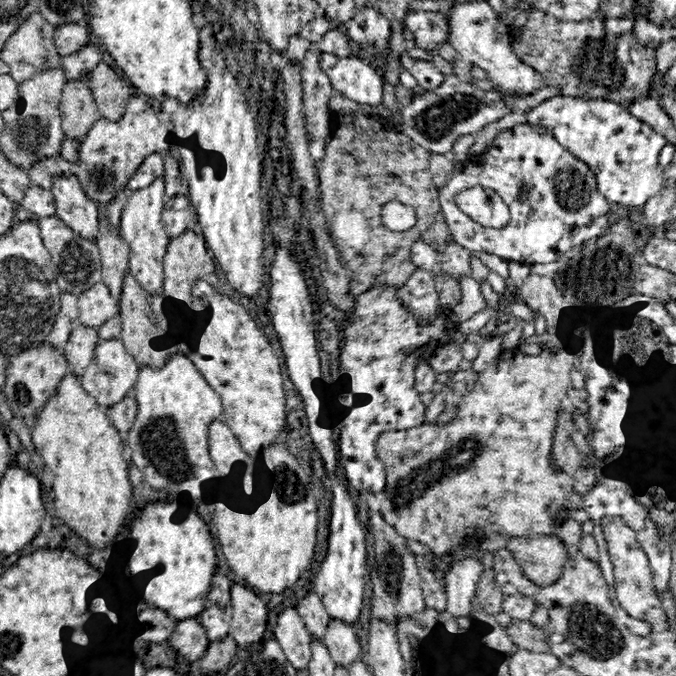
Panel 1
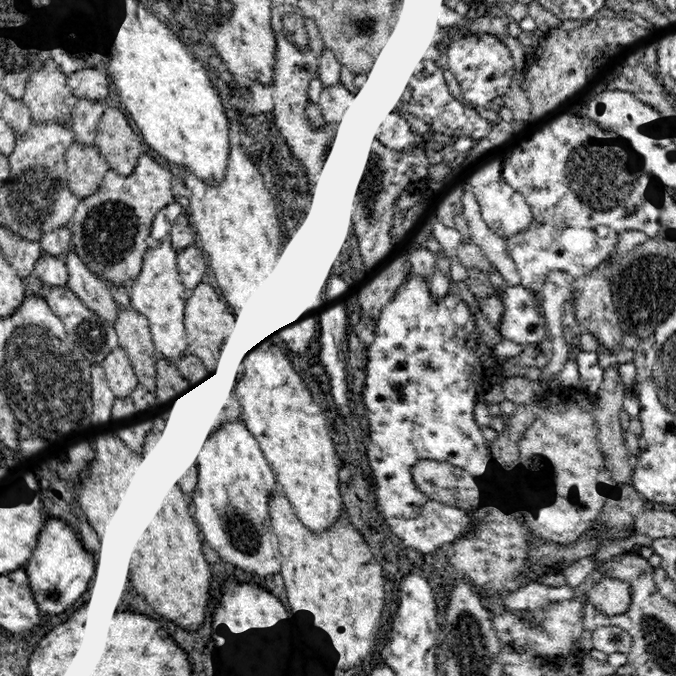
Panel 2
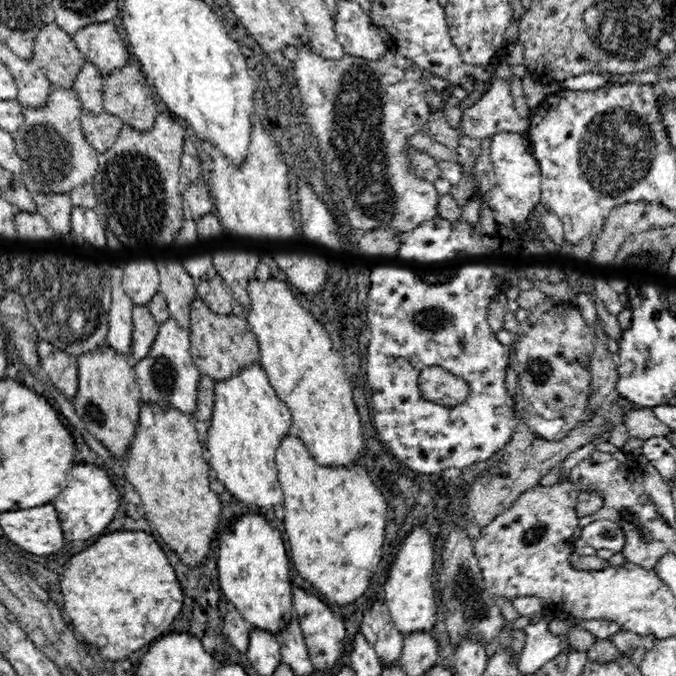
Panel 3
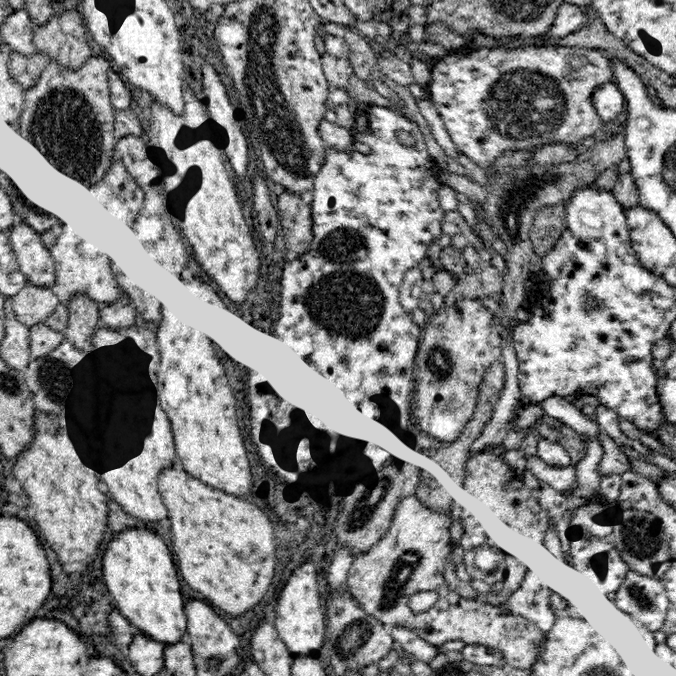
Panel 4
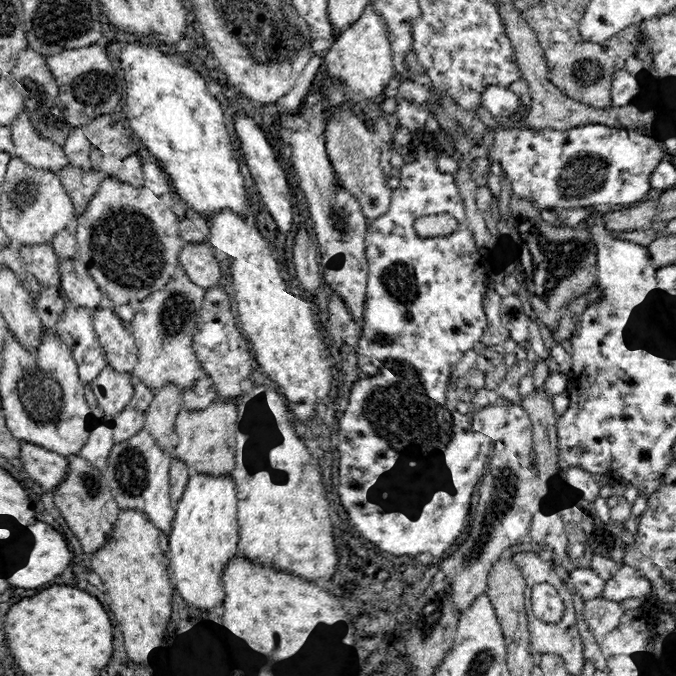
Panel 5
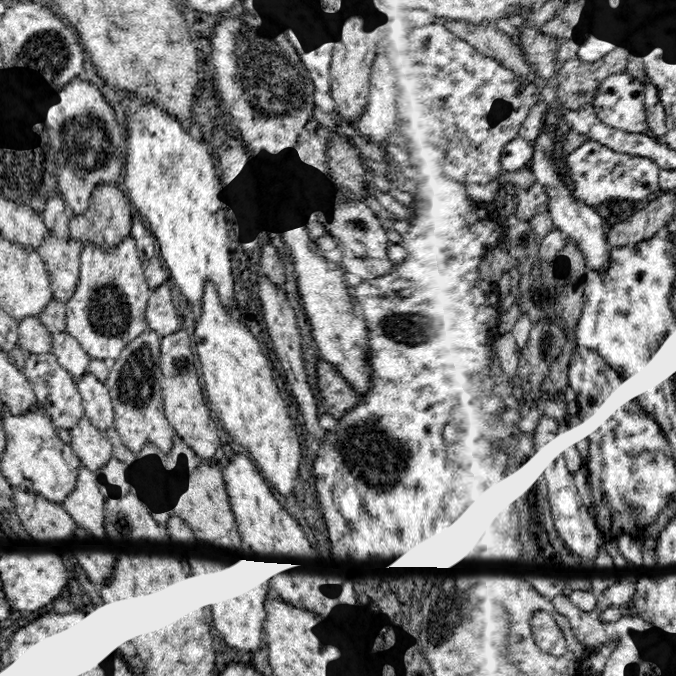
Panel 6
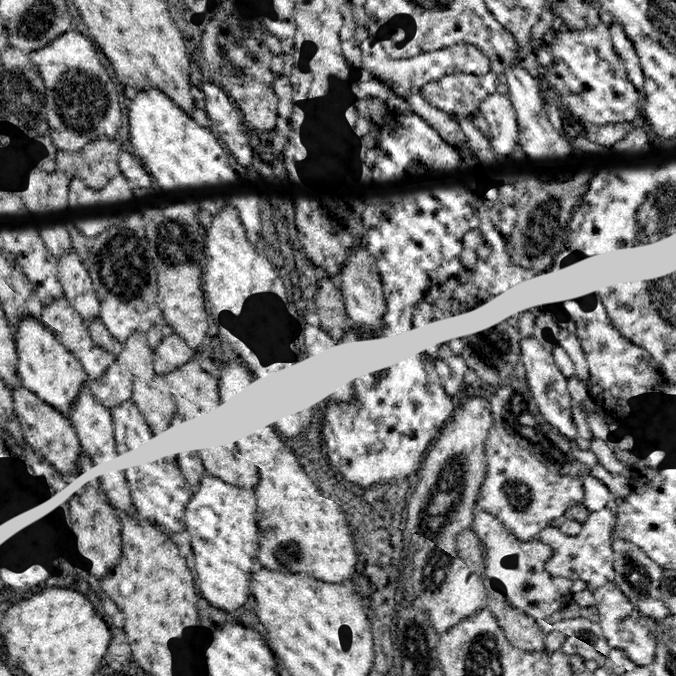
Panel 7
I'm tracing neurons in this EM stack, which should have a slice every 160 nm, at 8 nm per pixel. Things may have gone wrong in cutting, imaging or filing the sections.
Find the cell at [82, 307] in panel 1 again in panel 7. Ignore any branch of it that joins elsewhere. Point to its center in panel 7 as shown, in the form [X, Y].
[67, 327]

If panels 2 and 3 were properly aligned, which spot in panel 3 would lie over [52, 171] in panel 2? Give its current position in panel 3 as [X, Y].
[70, 117]

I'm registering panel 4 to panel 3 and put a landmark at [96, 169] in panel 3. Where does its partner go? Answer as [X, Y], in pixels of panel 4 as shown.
[24, 97]

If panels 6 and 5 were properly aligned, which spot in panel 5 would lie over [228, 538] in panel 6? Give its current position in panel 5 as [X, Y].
[226, 483]

